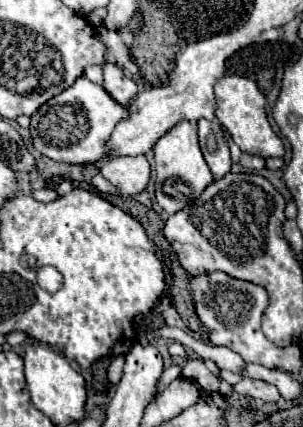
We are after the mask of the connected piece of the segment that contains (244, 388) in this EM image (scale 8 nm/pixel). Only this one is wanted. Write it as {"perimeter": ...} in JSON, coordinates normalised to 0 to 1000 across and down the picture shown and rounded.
{"perimeter":[[[799,890],[792,899],[772,904],[772,913],[799,932],[865,932],[884,946],[904,946],[924,937],[924,923],[911,918],[911,909],[898,909],[898,899],[871,899],[865,890]]]}

